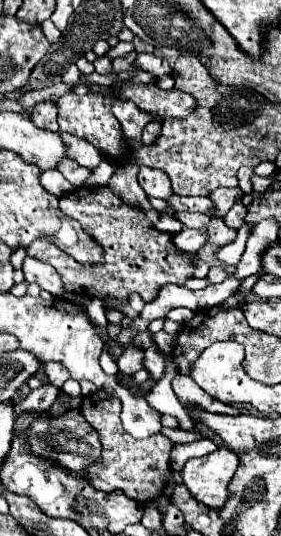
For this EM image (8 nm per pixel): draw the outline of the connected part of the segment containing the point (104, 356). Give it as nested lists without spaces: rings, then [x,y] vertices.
[[[107,349],[101,353],[101,369],[103,369],[107,375],[117,375],[117,373],[119,373],[117,363],[111,359],[111,355],[107,353]]]

